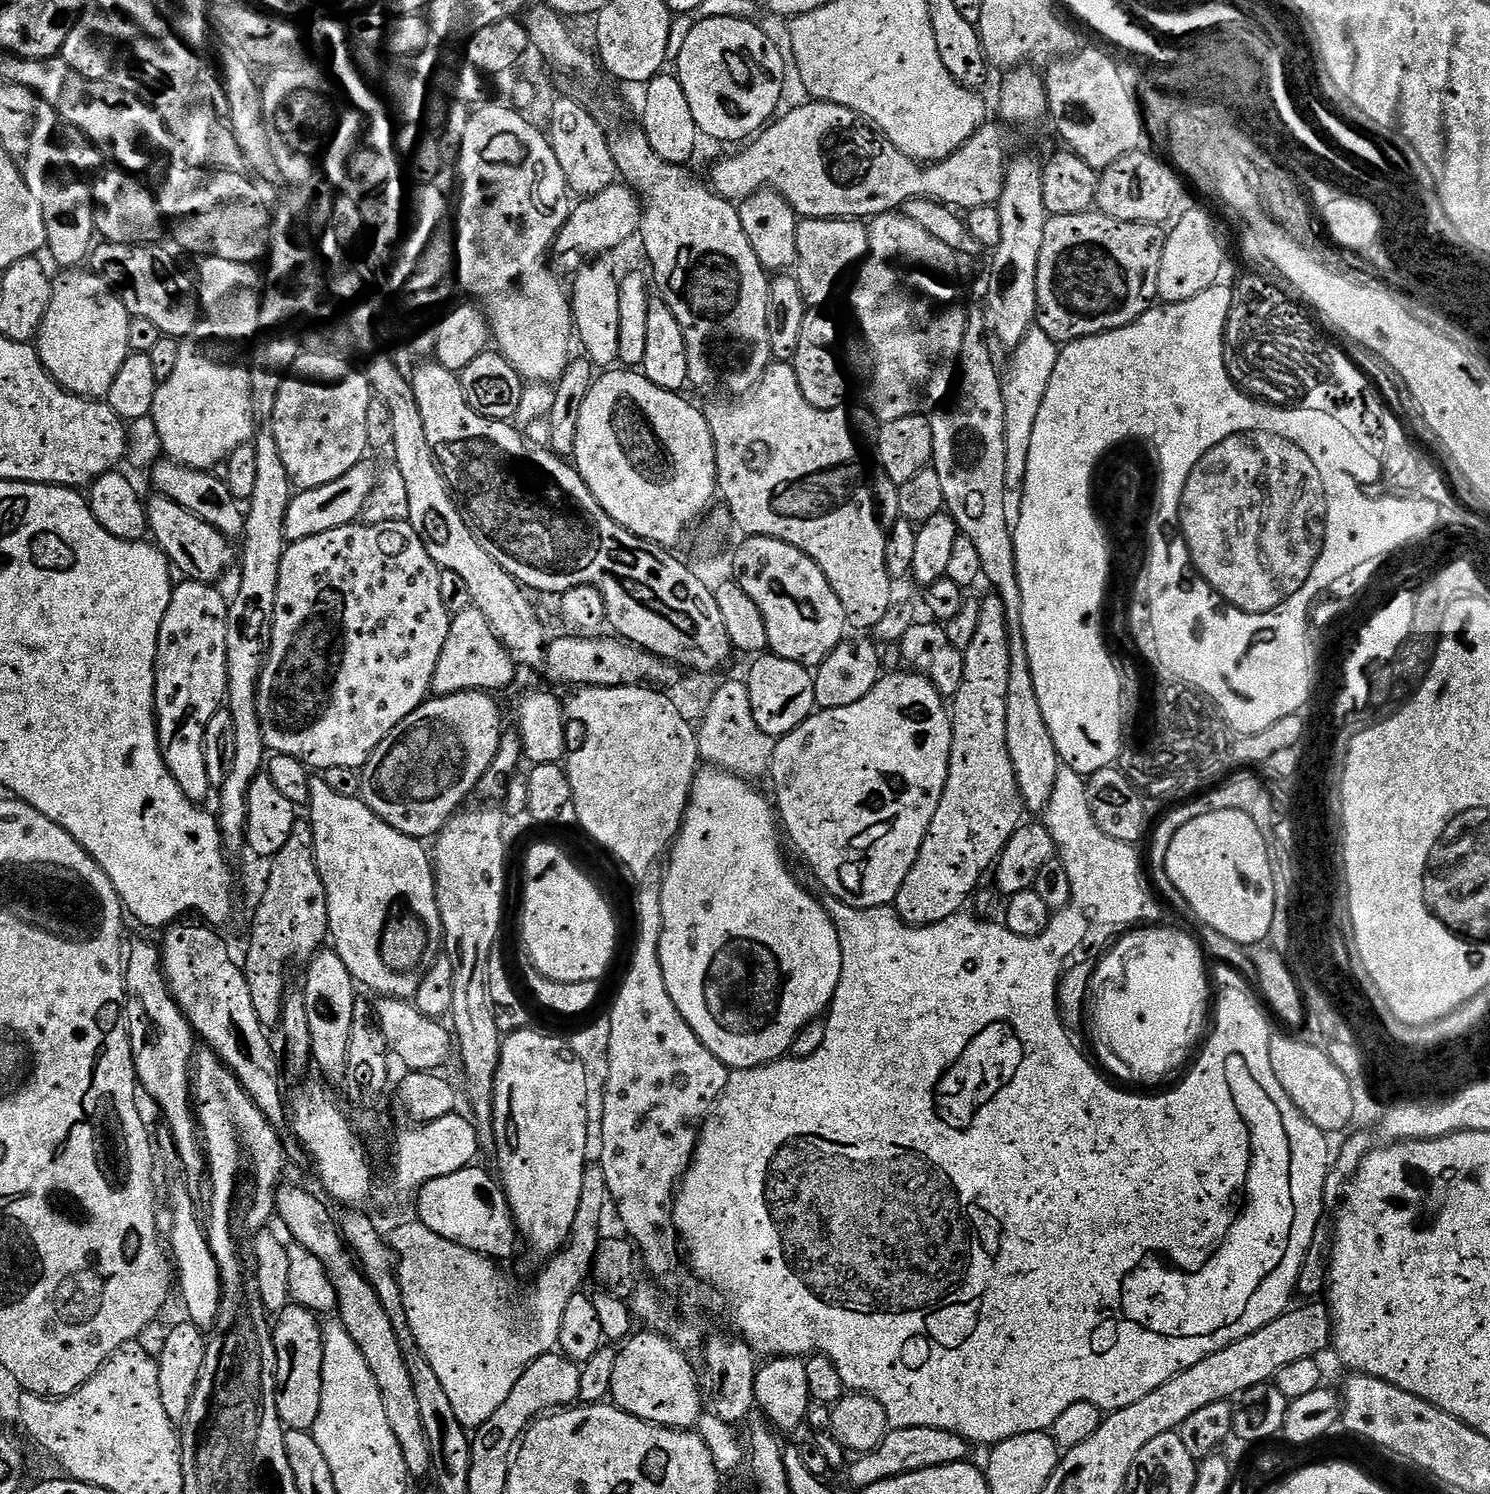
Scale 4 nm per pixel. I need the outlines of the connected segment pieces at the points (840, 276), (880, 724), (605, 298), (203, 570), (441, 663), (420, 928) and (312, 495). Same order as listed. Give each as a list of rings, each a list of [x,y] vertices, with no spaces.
[[[801,219],[796,225],[798,234],[798,254],[794,265],[794,275],[798,290],[802,290],[805,305],[812,310],[820,310],[832,300],[832,295],[840,288],[840,283],[851,277],[859,269],[868,255],[868,229],[859,219],[809,220]]]
[[[911,670],[881,675],[880,681],[872,687],[870,694],[866,694],[866,698],[858,698],[858,702],[853,702],[851,706],[821,708],[806,718],[802,726],[790,730],[790,734],[775,741],[770,777],[772,776],[772,788],[776,791],[774,808],[779,823],[787,839],[788,836],[792,839],[793,846],[804,855],[805,862],[812,867],[821,886],[838,900],[836,902],[850,908],[882,908],[895,901],[898,890],[902,890],[902,882],[906,882],[906,874],[910,874],[914,862],[918,862],[918,850],[922,850],[926,830],[930,830],[930,821],[934,819],[934,810],[938,810],[938,802],[942,802],[942,790],[948,781],[951,749],[952,717],[946,707],[945,697],[940,695],[940,691],[928,679]]]
[[[589,262],[575,273],[576,280],[570,284],[570,299],[572,302],[572,323],[574,325],[575,335],[578,337],[578,344],[584,347],[583,355],[591,360],[593,365],[600,370],[608,370],[619,361],[618,354],[618,290],[620,289],[620,280],[612,277],[610,269],[604,265],[604,262]]]
[[[153,495],[147,501],[148,509],[148,531],[151,539],[154,541],[155,547],[159,548],[165,556],[168,557],[171,567],[177,573],[181,572],[181,577],[189,580],[200,580],[203,584],[215,585],[216,579],[227,570],[231,564],[237,559],[238,552],[231,548],[229,537],[223,536],[214,526],[210,526],[206,522],[202,522],[202,518],[198,518],[190,510],[186,510],[182,506],[178,506],[178,502],[174,502],[165,496]]]
[[[473,606],[452,617],[446,646],[442,646],[442,658],[438,658],[438,666],[434,670],[432,692],[437,696],[449,696],[455,692],[496,694],[499,688],[508,688],[515,682],[516,671],[516,661],[494,634],[490,622],[486,622],[486,614]]]
[[[323,778],[309,782],[306,819],[314,834],[314,854],[328,903],[328,935],[330,944],[346,962],[357,985],[369,988],[380,998],[408,1000],[415,997],[422,978],[442,956],[444,927],[436,901],[436,873],[429,849],[413,836],[394,830],[374,814],[359,798],[342,798],[326,786]]]
[[[368,463],[355,464],[350,470],[346,470],[346,474],[342,474],[342,478],[334,478],[334,482],[326,482],[326,486],[297,491],[286,510],[285,541],[310,538],[314,534],[326,534],[326,530],[338,530],[338,526],[357,523],[364,515],[364,508],[376,484],[377,465]]]

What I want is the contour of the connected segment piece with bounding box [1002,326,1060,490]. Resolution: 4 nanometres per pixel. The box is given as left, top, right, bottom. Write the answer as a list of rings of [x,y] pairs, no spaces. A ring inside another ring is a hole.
[[[1038,326],[1032,327],[1016,348],[1011,349],[1008,369],[1002,372],[1004,382],[1004,421],[1006,422],[1006,482],[1009,489],[1021,487],[1026,478],[1026,461],[1030,458],[1030,438],[1034,435],[1034,422],[1042,398],[1046,398],[1046,386],[1050,386],[1050,374],[1056,371],[1060,348]]]

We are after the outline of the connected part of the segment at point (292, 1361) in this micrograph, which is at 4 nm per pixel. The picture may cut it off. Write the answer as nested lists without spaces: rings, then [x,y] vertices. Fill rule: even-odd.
[[[289,1306],[275,1317],[272,1328],[272,1345],[276,1351],[276,1409],[278,1418],[285,1429],[309,1431],[318,1418],[318,1406],[322,1406],[322,1354],[324,1338],[322,1324],[317,1313],[307,1308]]]

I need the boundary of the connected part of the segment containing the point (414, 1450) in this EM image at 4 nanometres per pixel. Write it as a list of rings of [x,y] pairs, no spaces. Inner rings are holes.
[[[284,1186],[276,1194],[275,1215],[278,1220],[280,1216],[281,1222],[288,1227],[288,1232],[292,1235],[291,1239],[301,1244],[310,1254],[314,1254],[314,1258],[318,1258],[318,1262],[322,1262],[322,1266],[327,1270],[328,1277],[332,1280],[336,1291],[338,1319],[350,1334],[350,1338],[354,1338],[358,1350],[362,1350],[362,1358],[366,1358],[366,1366],[370,1366],[370,1374],[374,1374],[374,1382],[378,1382],[378,1390],[382,1394],[382,1406],[386,1406],[386,1419],[390,1421],[390,1430],[394,1430],[394,1438],[398,1438],[398,1446],[402,1446],[402,1458],[408,1467],[408,1475],[412,1478],[428,1476],[432,1472],[430,1446],[427,1444],[426,1432],[423,1429],[421,1411],[418,1410],[414,1382],[410,1382],[408,1359],[404,1357],[404,1351],[396,1337],[397,1325],[392,1324],[387,1310],[384,1309],[387,1308],[385,1301],[378,1298],[378,1294],[368,1284],[364,1273],[354,1267],[354,1256],[346,1247],[335,1219],[328,1212],[328,1206],[312,1198],[303,1187]]]

